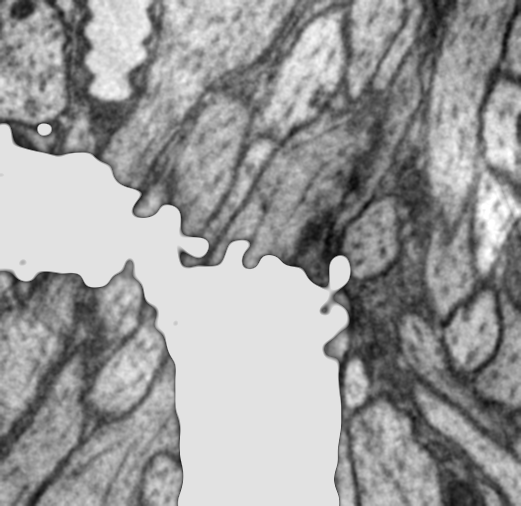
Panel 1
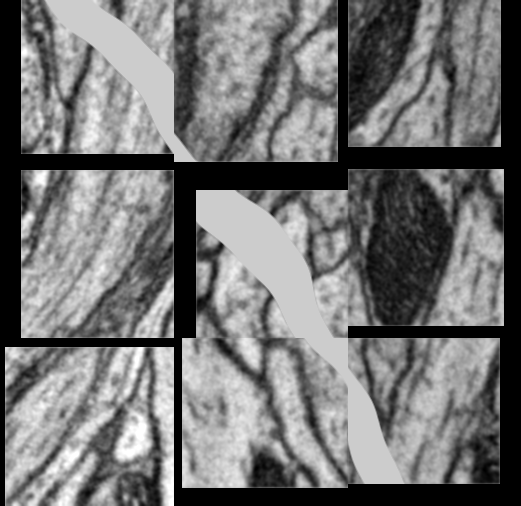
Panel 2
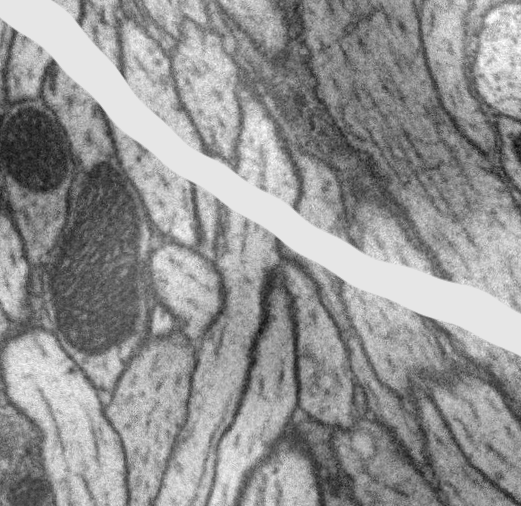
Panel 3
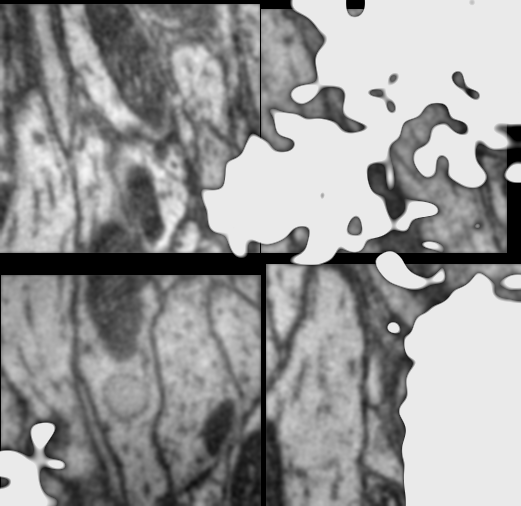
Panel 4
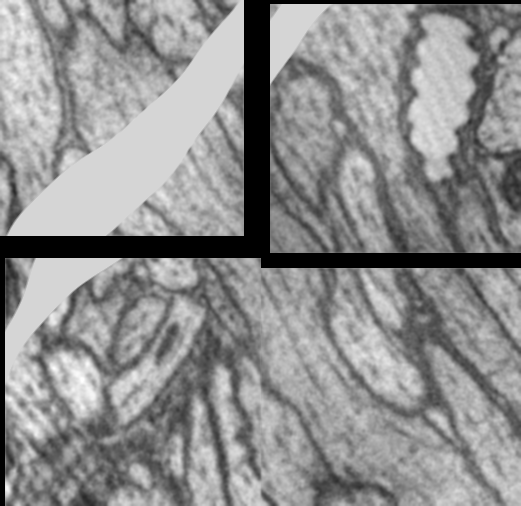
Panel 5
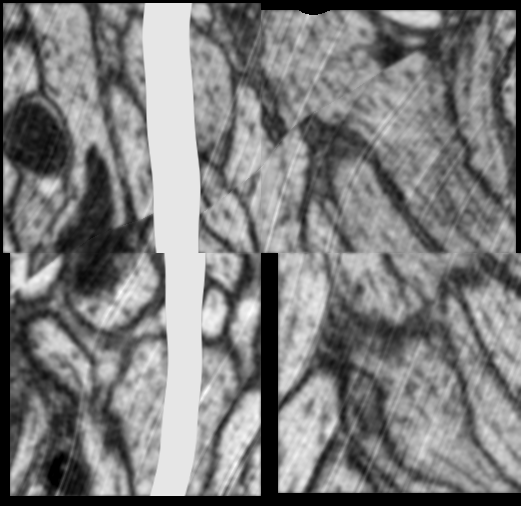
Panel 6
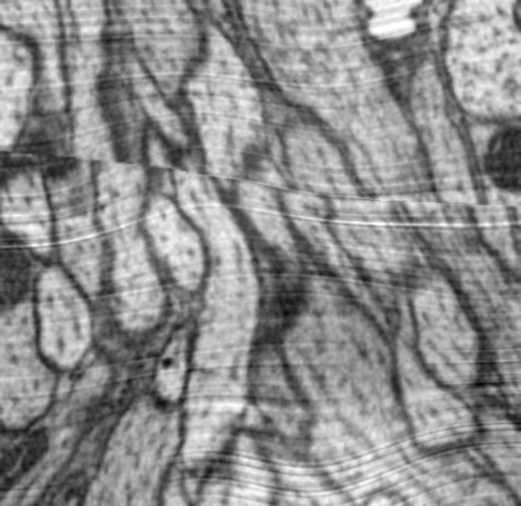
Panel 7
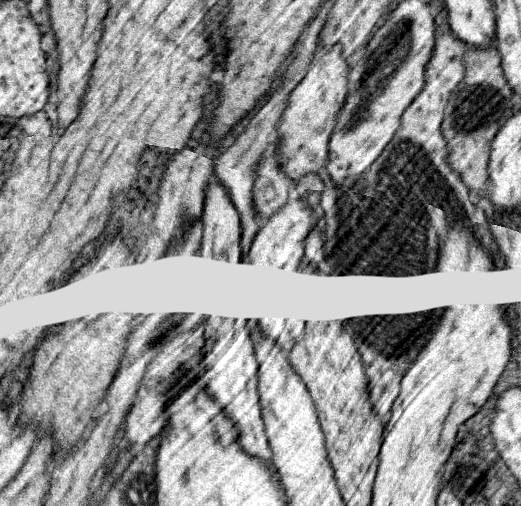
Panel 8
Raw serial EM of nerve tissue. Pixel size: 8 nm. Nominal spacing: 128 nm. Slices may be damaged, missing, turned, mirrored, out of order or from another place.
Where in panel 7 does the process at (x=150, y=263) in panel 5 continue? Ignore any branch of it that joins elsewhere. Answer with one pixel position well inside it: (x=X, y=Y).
(x=172, y=241)

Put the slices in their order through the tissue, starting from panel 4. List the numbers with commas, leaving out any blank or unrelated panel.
4, 2, 8, 3, 6, 7, 1, 5

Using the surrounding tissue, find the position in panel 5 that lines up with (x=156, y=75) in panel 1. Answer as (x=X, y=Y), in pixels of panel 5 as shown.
(x=400, y=99)

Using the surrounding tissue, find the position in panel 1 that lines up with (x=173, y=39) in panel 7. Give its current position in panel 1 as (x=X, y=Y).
(x=343, y=62)

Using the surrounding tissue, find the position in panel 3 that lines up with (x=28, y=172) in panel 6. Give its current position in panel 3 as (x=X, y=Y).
(x=24, y=195)

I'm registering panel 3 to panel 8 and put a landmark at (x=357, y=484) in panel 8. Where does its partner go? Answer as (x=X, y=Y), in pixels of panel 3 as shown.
(x=147, y=477)

